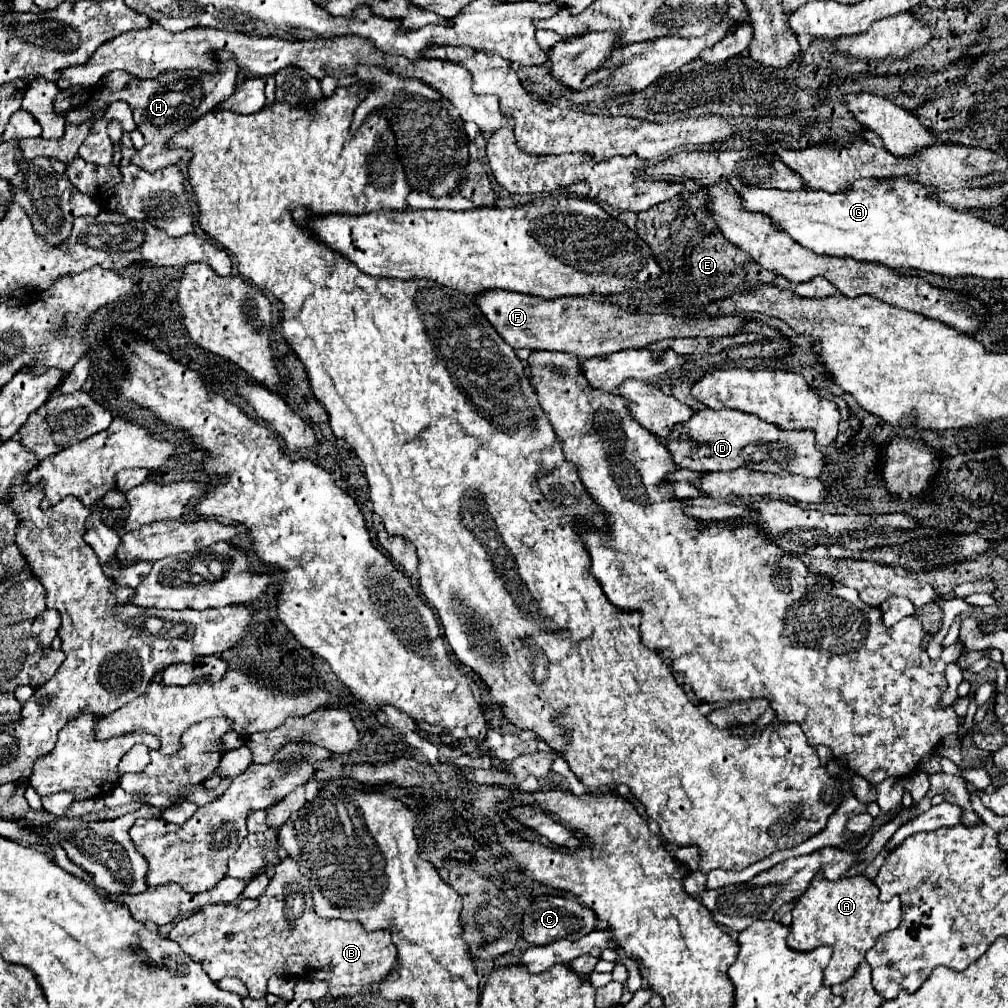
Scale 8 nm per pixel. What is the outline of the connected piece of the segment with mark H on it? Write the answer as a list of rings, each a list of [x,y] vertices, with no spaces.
[[[231,64],[231,68],[223,68],[219,76],[209,76],[207,72],[199,70],[177,70],[163,74],[159,80],[137,78],[127,72],[109,72],[99,80],[93,96],[97,100],[103,100],[103,110],[115,100],[125,100],[131,106],[137,130],[145,138],[145,146],[131,158],[131,162],[147,172],[155,172],[171,164],[179,164],[187,152],[183,148],[169,148],[167,142],[171,140],[171,136],[187,130],[189,124],[193,124],[199,116],[211,112],[217,104],[227,100],[235,92],[235,88],[237,68],[235,64]]]

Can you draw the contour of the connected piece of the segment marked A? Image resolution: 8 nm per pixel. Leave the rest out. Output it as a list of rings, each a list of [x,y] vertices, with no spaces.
[[[819,874],[819,876],[815,876],[815,880],[807,888],[807,892],[797,900],[791,914],[793,914],[793,924],[791,924],[791,934],[787,938],[787,944],[793,950],[807,952],[807,950],[813,950],[813,948],[823,946],[823,944],[833,946],[831,962],[825,968],[825,984],[833,986],[833,984],[839,984],[841,980],[847,980],[849,976],[853,976],[857,964],[865,958],[865,952],[875,944],[875,940],[881,934],[899,926],[899,922],[901,922],[901,902],[899,902],[899,896],[893,896],[889,902],[879,902],[879,888],[865,874],[841,878],[841,880],[835,880],[835,882],[831,882],[823,874]]]

